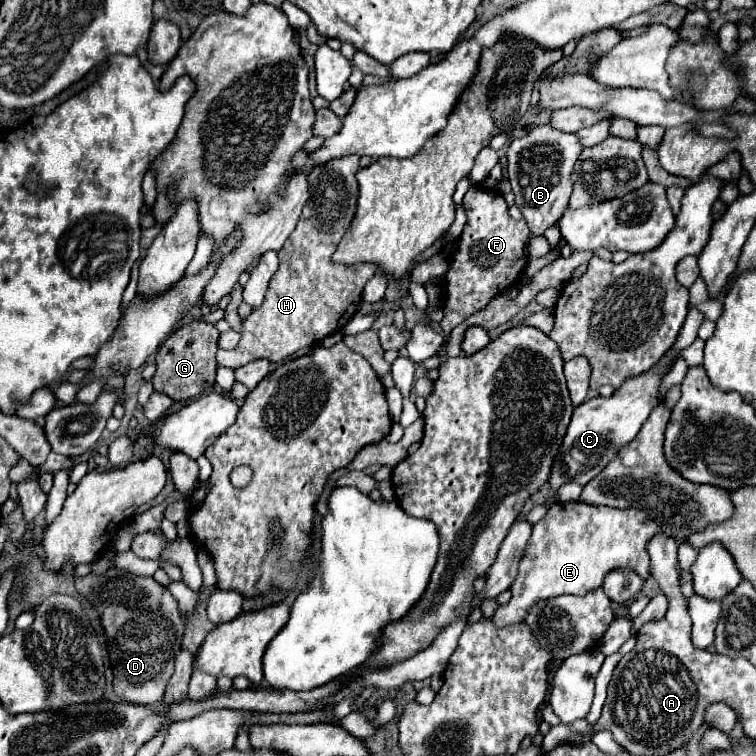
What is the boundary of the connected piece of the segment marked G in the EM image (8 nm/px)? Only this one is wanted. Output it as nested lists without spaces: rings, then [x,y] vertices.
[[[203,320],[189,322],[173,332],[159,348],[155,356],[157,372],[153,378],[153,388],[161,394],[171,396],[175,402],[191,400],[209,390],[215,384],[215,352],[219,350],[219,330],[215,324],[207,324]]]

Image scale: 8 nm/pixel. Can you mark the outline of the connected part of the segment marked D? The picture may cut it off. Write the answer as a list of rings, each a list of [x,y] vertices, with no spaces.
[[[177,537],[174,542],[167,540],[157,560],[142,559],[130,551],[118,552],[111,564],[115,568],[109,568],[105,574],[99,576],[89,574],[91,564],[79,564],[75,568],[75,576],[85,576],[85,580],[77,582],[77,590],[95,606],[107,632],[109,656],[115,670],[115,692],[131,704],[155,704],[163,700],[165,686],[173,674],[175,656],[181,650],[185,622],[179,612],[177,600],[169,594],[165,586],[151,578],[161,562],[171,562],[179,566],[183,572],[183,582],[191,590],[197,592],[201,588],[203,576],[195,560],[194,545],[188,537]]]

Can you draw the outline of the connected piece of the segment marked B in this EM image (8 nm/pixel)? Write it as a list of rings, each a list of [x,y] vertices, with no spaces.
[[[537,126],[527,136],[513,140],[507,150],[507,172],[515,194],[515,204],[521,208],[533,236],[541,236],[549,226],[557,224],[571,196],[571,172],[581,154],[577,134]]]

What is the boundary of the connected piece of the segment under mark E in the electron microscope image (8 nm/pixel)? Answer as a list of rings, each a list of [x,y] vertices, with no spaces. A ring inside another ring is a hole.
[[[565,502],[565,504],[553,504],[551,510],[533,526],[531,540],[527,542],[525,556],[519,564],[519,574],[511,586],[511,600],[505,606],[499,606],[495,610],[493,622],[497,626],[509,626],[525,622],[527,612],[539,602],[549,600],[561,594],[579,594],[583,596],[589,590],[595,590],[601,586],[601,580],[607,572],[613,568],[629,568],[633,572],[639,572],[643,580],[649,578],[649,556],[647,556],[647,544],[651,536],[657,532],[655,522],[623,522],[623,510],[611,510],[609,506],[587,506],[583,502]]]

